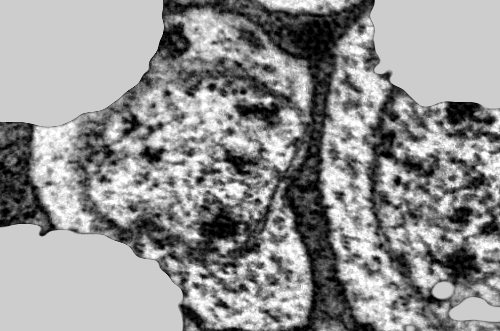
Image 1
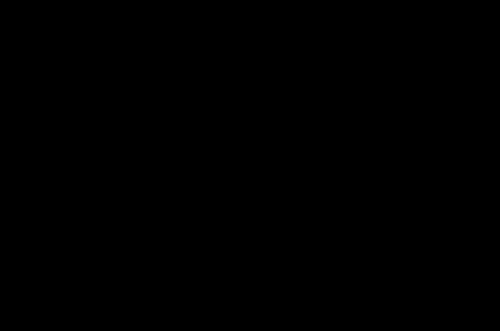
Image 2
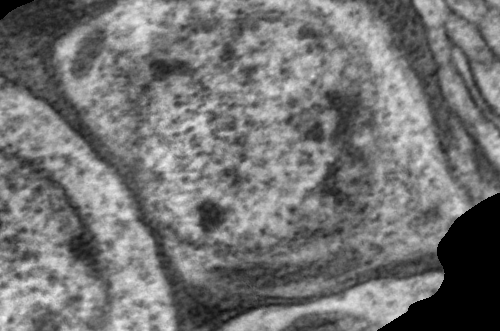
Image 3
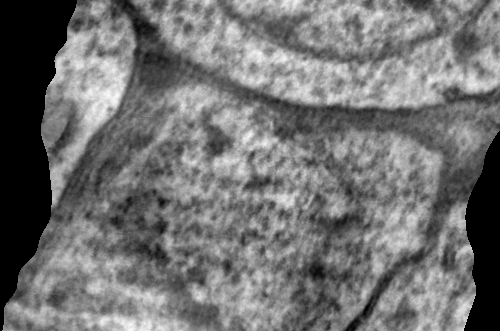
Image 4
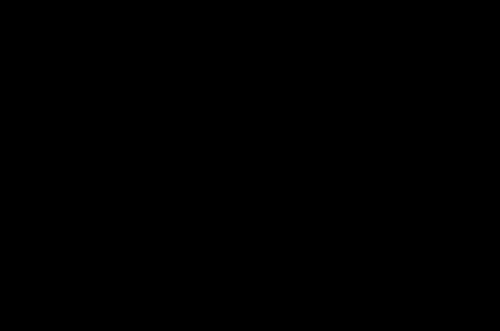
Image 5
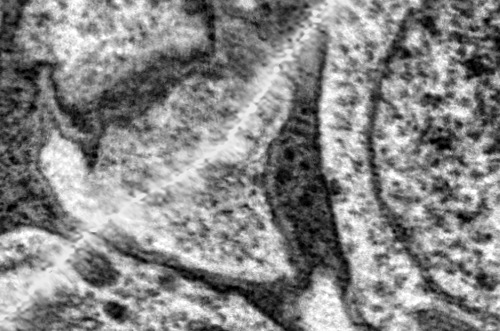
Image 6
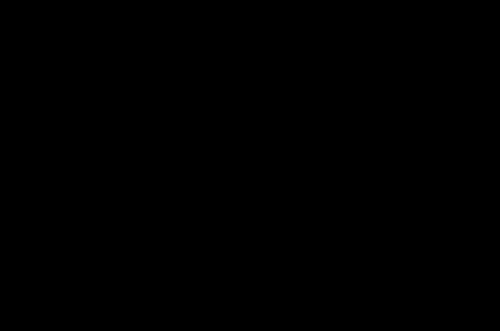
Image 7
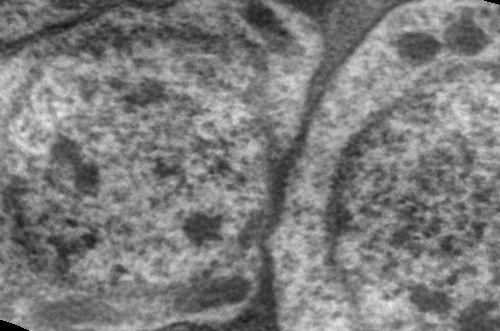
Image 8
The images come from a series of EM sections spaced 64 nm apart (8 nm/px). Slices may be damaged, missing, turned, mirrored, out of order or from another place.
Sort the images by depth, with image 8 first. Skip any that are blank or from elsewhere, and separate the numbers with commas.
8, 3, 4, 1, 6

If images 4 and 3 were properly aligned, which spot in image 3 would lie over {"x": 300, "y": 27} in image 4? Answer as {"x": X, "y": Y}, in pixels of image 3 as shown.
{"x": 71, "y": 240}

